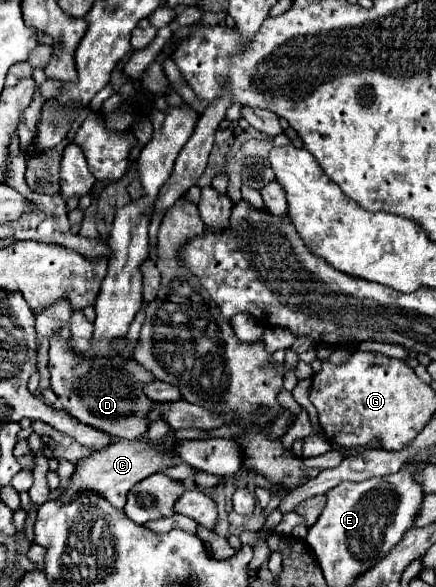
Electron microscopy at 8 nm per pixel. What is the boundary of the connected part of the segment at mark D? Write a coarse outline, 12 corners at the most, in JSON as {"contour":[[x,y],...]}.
{"contour":[[55,331],[51,389],[115,439],[149,431],[155,381],[135,359],[87,357]]}

